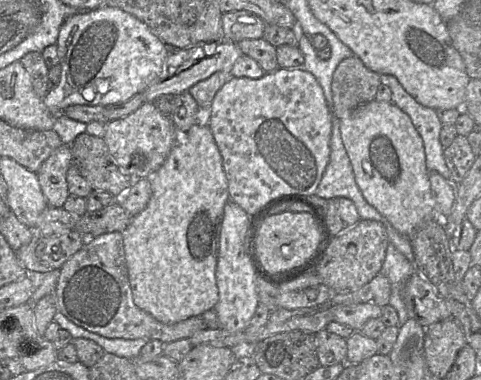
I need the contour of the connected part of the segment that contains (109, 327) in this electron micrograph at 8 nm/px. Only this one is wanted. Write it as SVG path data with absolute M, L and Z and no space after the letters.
M122 232L88 238L83 247L60 268L55 294L59 312L77 326L106 338L147 338L169 343L189 339L197 331L207 328L199 316L174 324L163 324L135 305L129 285Z

